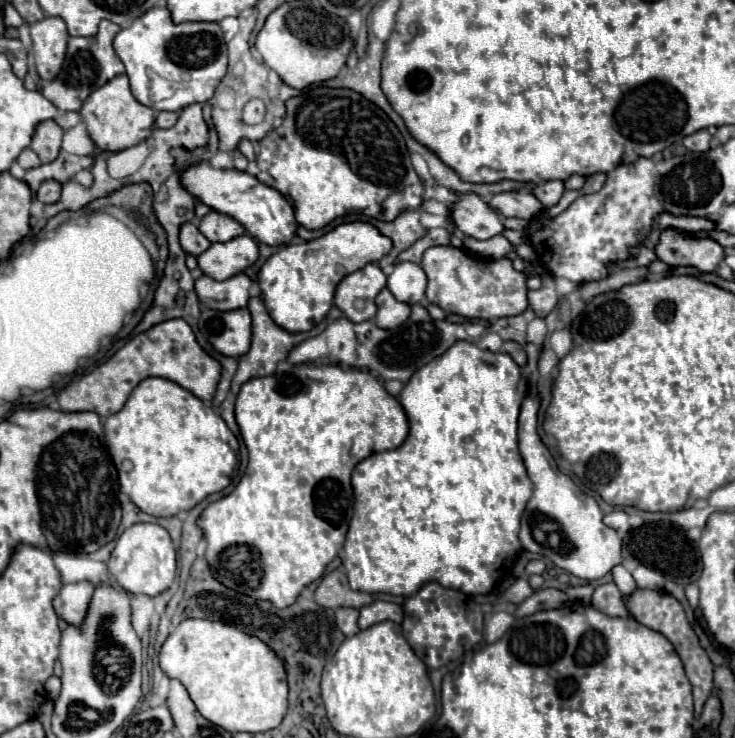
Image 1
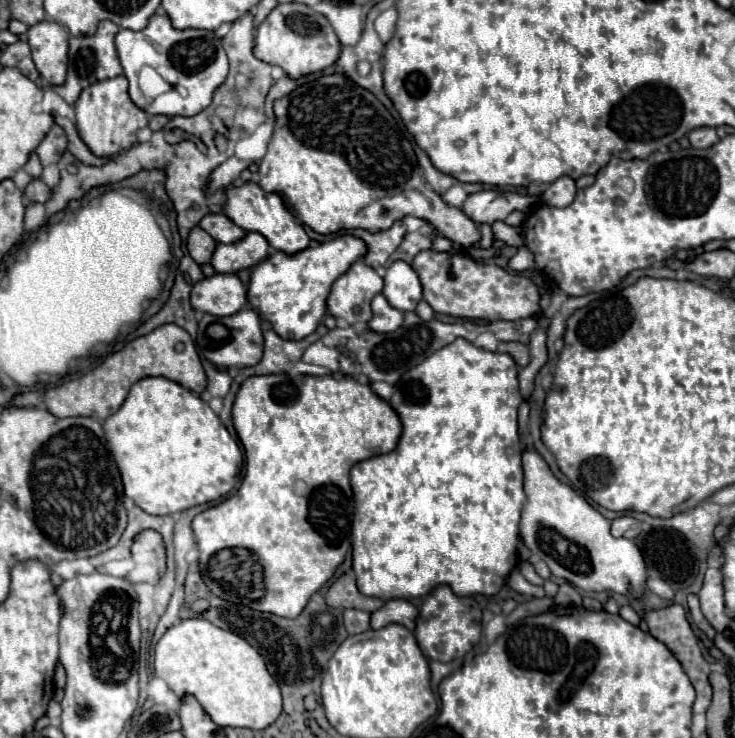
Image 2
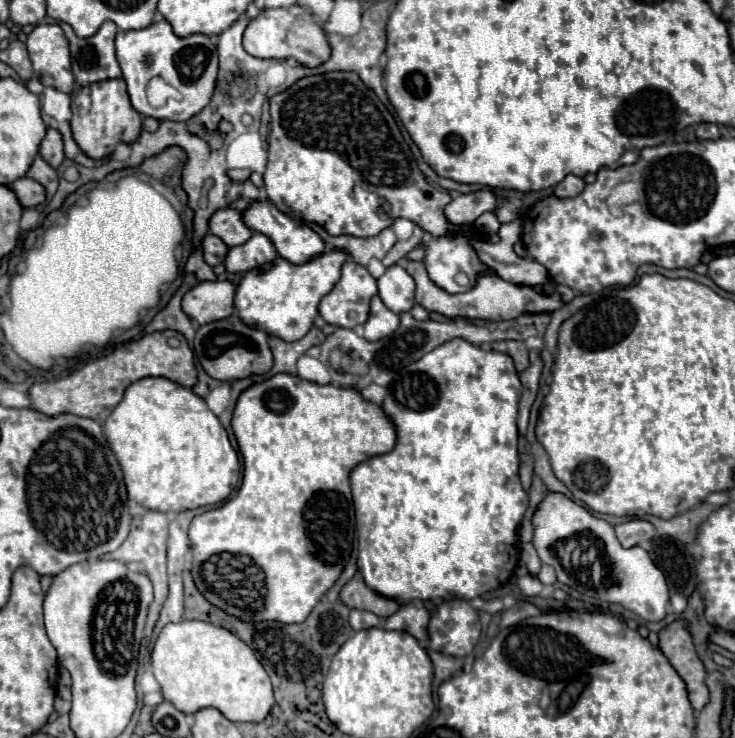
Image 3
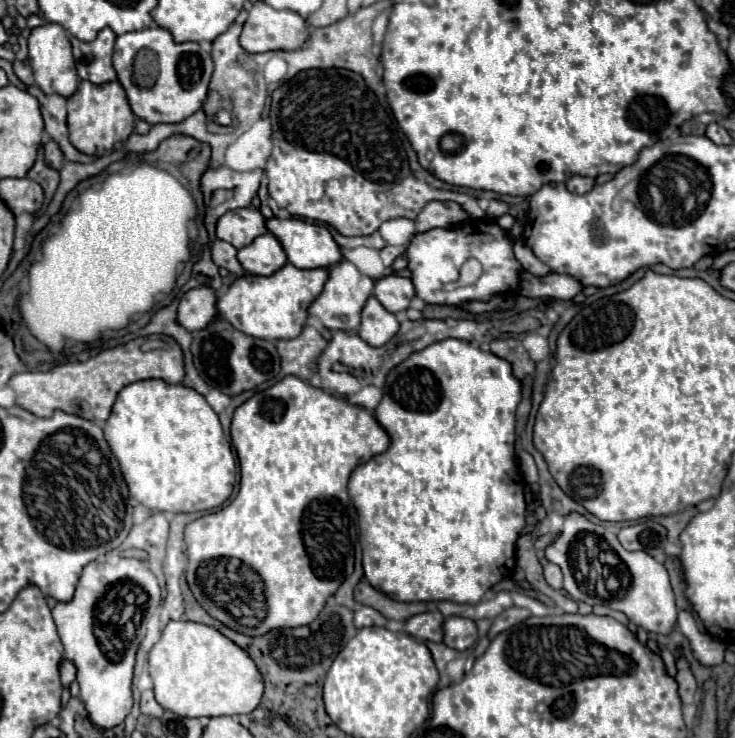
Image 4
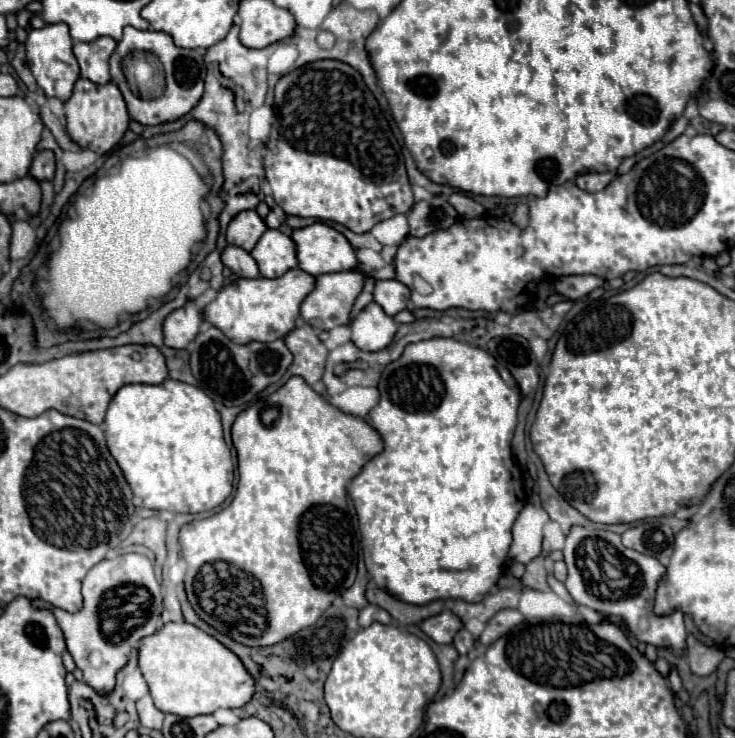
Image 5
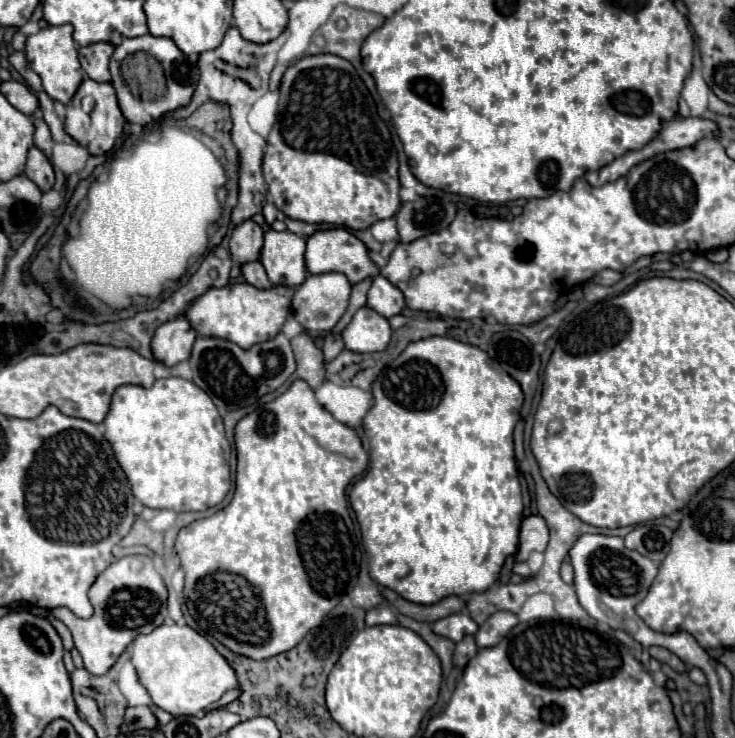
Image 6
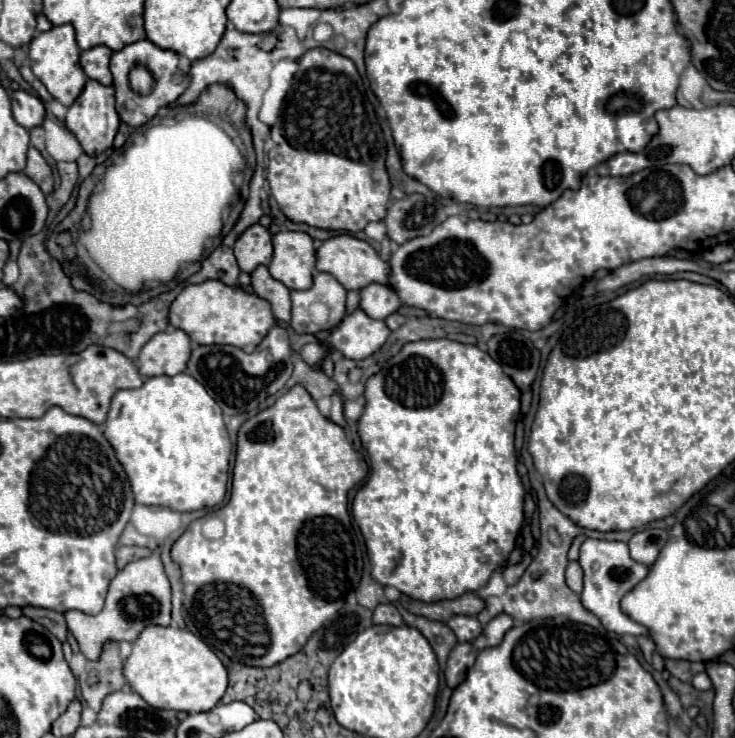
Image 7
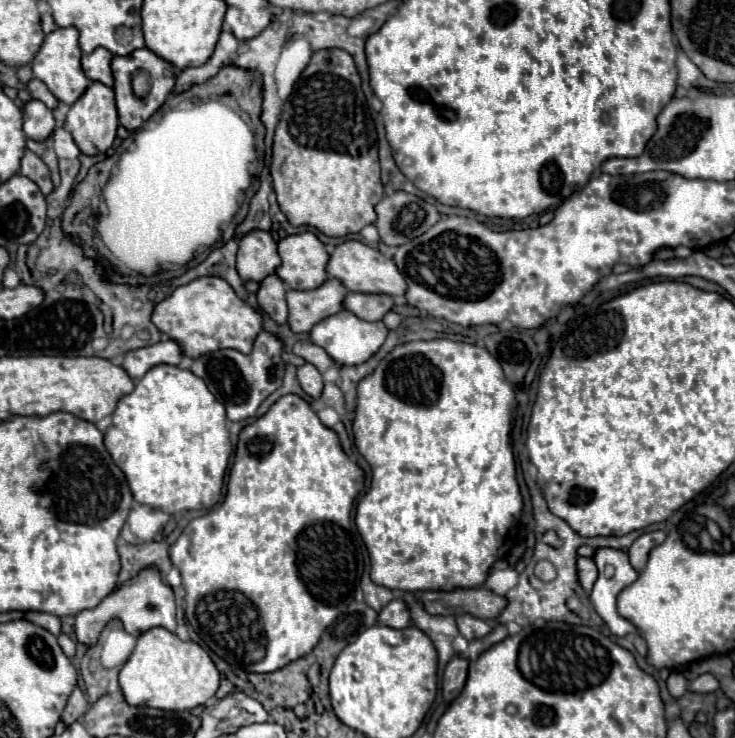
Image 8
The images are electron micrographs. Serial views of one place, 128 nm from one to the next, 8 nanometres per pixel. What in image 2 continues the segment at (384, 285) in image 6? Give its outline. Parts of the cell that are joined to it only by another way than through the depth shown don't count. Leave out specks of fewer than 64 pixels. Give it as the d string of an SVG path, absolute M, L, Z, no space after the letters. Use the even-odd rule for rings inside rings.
M392 262L384 276L386 292L382 292L388 304L400 312L414 310L416 304L422 300L420 296L420 280L412 266L406 262Z

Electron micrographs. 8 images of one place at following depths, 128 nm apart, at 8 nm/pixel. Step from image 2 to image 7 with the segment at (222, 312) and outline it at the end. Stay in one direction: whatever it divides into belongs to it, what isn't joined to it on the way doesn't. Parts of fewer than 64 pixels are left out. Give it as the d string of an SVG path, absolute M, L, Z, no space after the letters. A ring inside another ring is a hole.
M168 330L156 334L136 358L142 376L174 376L186 370L190 356L190 340L186 332Z

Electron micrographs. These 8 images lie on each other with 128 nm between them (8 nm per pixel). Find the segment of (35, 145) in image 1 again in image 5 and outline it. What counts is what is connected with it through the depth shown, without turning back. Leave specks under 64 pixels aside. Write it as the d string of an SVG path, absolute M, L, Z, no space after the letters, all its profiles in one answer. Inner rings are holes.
M42 150L34 156L32 160L32 166L30 166L30 176L38 182L44 182L44 180L52 180L54 178L54 152L50 150Z

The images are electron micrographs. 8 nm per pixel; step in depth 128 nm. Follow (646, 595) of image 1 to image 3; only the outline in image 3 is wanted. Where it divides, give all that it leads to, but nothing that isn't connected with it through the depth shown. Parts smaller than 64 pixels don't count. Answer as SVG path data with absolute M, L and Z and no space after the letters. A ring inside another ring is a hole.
M674 622L660 632L660 650L664 652L672 668L678 672L678 676L684 680L692 708L700 712L704 704L708 704L710 696L704 684L706 670L696 656L692 636L682 622Z

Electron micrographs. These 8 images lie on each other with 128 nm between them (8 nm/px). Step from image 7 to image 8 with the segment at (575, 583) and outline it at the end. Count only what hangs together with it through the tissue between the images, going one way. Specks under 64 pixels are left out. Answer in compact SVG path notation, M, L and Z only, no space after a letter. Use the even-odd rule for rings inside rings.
M578 558L578 568L580 568L580 584L586 590L586 594L590 594L598 578L598 568L592 558Z

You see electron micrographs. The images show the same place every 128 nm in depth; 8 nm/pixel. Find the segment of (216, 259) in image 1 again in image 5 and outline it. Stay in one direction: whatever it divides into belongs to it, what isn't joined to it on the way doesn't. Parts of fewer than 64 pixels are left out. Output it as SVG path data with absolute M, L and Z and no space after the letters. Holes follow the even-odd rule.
M266 230L250 254L264 278L278 278L298 266L296 244L280 230Z

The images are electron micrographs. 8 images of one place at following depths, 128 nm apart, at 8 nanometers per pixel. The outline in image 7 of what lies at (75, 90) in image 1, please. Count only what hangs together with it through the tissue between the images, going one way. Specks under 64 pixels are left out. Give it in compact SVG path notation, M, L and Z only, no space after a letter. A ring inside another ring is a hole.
M94 46L86 52L82 52L80 64L82 64L86 76L92 80L98 80L104 86L110 86L112 84L112 74L108 68L110 56L112 56L112 50L106 46Z

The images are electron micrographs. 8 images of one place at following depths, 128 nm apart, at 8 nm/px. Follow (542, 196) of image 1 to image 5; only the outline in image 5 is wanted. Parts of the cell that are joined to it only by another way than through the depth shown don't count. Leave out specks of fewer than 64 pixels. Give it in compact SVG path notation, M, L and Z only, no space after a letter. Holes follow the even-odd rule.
M590 172L590 174L578 176L578 178L576 178L576 184L578 184L580 188L584 188L586 192L598 192L598 190L606 188L616 176L618 176L616 172L602 172L602 174Z

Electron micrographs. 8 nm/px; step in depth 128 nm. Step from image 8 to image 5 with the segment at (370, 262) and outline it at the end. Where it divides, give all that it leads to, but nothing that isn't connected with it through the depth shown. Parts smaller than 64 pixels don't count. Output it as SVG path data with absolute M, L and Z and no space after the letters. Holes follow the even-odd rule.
M316 222L312 226L294 230L292 240L296 240L300 268L310 276L360 268L356 248L346 240L344 234L328 224Z

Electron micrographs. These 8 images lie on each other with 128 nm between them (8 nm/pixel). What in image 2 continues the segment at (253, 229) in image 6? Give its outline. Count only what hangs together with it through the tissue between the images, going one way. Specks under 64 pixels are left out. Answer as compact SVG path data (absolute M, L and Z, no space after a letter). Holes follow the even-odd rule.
M208 214L200 222L200 228L206 230L216 242L234 244L246 236L246 230L236 226L226 214Z

